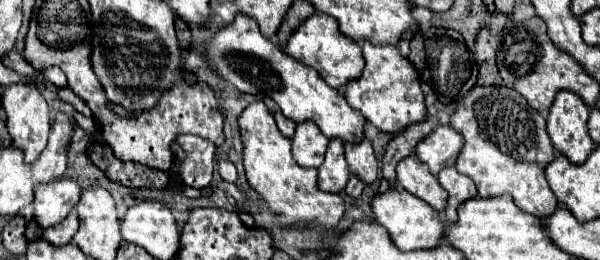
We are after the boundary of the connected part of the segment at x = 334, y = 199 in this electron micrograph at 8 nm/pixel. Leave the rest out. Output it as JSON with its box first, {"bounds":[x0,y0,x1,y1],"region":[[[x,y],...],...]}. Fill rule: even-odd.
{"bounds":[238,101,344,229],"region":[[[262,101],[250,103],[238,117],[240,135],[244,143],[244,169],[248,185],[262,195],[268,211],[276,217],[278,227],[322,227],[334,229],[344,215],[344,199],[318,189],[318,171],[304,169],[292,159],[292,141],[284,137],[270,111]]]}

